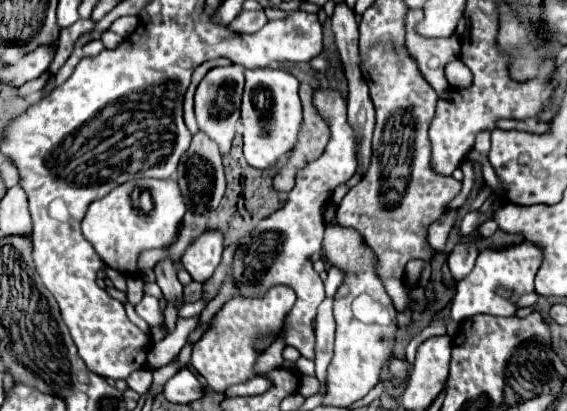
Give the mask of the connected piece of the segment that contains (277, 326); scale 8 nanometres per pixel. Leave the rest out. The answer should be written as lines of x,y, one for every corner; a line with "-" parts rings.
276,285
261,298
235,296
221,306
221,310
213,316
211,326
193,346
191,364
205,376
207,384
213,390
227,390
229,386
241,384
253,378
257,372
253,370
257,358
263,350
257,348
259,338
275,338
281,332
283,320
289,308
295,304
295,292
285,285

